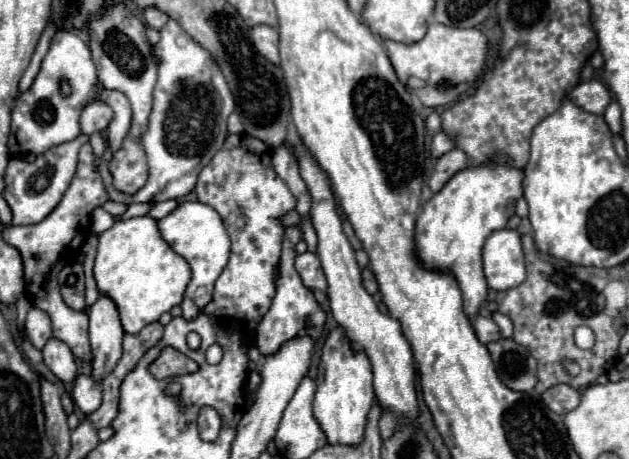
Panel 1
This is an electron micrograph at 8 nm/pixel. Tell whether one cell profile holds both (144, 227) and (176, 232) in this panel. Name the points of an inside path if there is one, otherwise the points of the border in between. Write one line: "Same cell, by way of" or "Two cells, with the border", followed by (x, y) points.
Two cells, with the border (158, 221), (157, 224), (161, 238), (165, 240), (175, 254), (182, 256), (191, 267), (191, 281), (187, 284), (184, 297)

